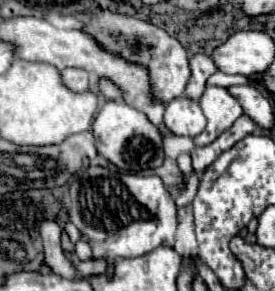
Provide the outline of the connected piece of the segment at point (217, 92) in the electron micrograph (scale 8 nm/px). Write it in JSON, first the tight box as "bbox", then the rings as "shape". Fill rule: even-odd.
{"bbox":[193,87,243,147],"shape":[[[207,87],[199,99],[199,105],[207,117],[207,127],[193,139],[197,147],[213,143],[233,125],[237,117],[243,115],[241,105],[227,93],[225,87]]]}

